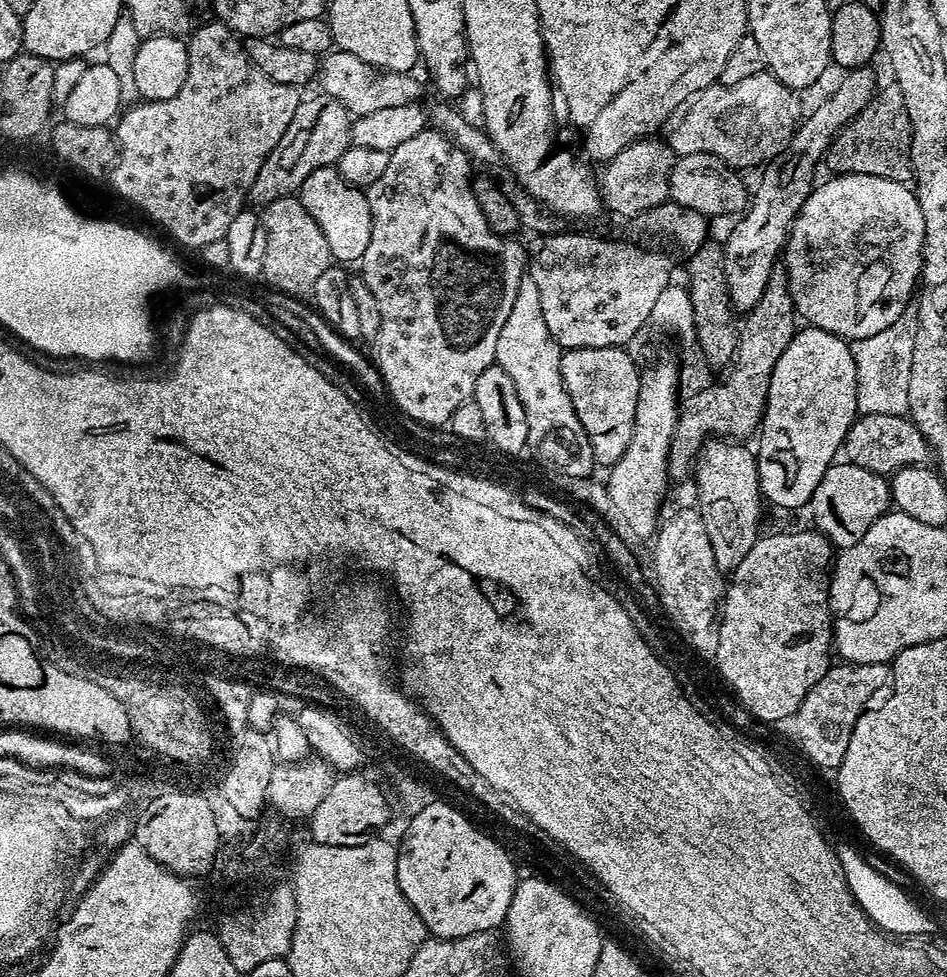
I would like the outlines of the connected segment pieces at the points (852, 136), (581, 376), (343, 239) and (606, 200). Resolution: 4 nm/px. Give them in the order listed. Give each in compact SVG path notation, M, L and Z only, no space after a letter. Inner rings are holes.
M888 82L855 118L836 133L826 153L826 168L828 164L832 174L870 174L908 182L914 176L910 158L911 141L912 127L910 114L906 114L906 98L902 98L902 90L896 83Z
M627 347L618 348L569 348L561 355L560 369L566 390L570 394L570 402L578 414L578 422L586 430L590 438L592 453L597 465L611 466L620 461L630 446L634 434L634 416L638 410L638 390L640 389L641 369L636 368Z
M335 167L314 170L306 182L302 182L298 198L302 206L318 224L318 230L326 236L326 246L330 246L333 261L348 266L348 263L359 262L366 254L366 245L370 242L370 202L361 189L348 184L340 177Z
M660 138L635 140L629 148L624 148L613 160L607 161L605 170L598 176L600 198L605 209L620 216L647 214L651 208L669 199L668 179L672 173L674 153L669 144Z

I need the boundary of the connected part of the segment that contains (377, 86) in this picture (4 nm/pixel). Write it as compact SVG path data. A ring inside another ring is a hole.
M333 50L318 64L318 81L323 95L334 98L343 108L347 108L353 117L374 114L374 110L390 110L390 106L406 106L417 103L421 98L420 84L412 72L391 72L385 68L370 66L354 54Z

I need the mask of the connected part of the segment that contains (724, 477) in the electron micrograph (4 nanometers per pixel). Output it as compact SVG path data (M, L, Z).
M712 438L700 449L696 460L696 484L700 487L700 504L698 511L704 517L704 525L710 534L710 544L714 546L714 562L718 562L721 573L731 574L750 554L750 550L756 545L762 535L760 529L760 502L762 495L760 490L759 474L757 472L757 457L743 448L743 443L733 442L728 438Z

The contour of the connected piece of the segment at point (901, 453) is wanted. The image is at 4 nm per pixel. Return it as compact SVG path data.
M866 413L857 415L846 434L842 456L847 463L857 464L871 472L891 474L899 468L929 463L930 449L918 426L907 415Z

